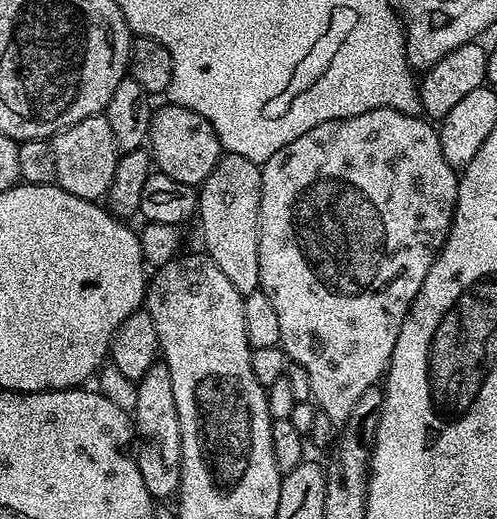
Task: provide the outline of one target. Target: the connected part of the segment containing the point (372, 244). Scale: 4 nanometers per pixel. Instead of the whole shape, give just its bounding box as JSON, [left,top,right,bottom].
[259,109,460,425]

